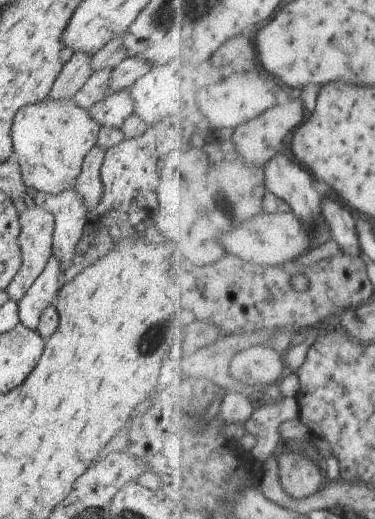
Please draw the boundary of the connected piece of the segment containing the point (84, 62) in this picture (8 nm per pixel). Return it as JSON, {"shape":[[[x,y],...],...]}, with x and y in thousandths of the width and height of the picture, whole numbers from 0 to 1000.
{"shape":[[[213,98],[197,100],[139,160],[125,183],[128,191],[192,189],[197,179],[243,148],[240,116],[243,106],[213,102]]]}

